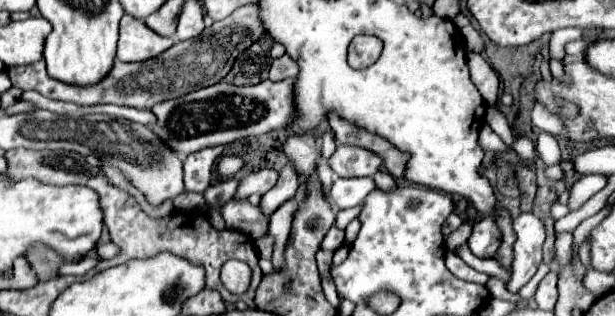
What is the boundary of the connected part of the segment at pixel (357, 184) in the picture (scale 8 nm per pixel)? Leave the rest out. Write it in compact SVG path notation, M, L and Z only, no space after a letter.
M337 178L331 186L329 198L339 210L345 210L361 204L373 188L373 178Z

